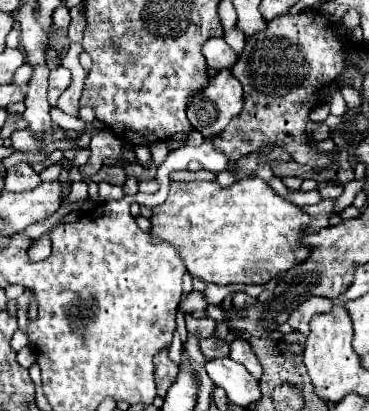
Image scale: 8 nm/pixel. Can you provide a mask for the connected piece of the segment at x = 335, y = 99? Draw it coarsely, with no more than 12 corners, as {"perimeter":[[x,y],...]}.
{"perimeter":[[341,93],[330,97],[330,113],[342,117],[347,106]]}

